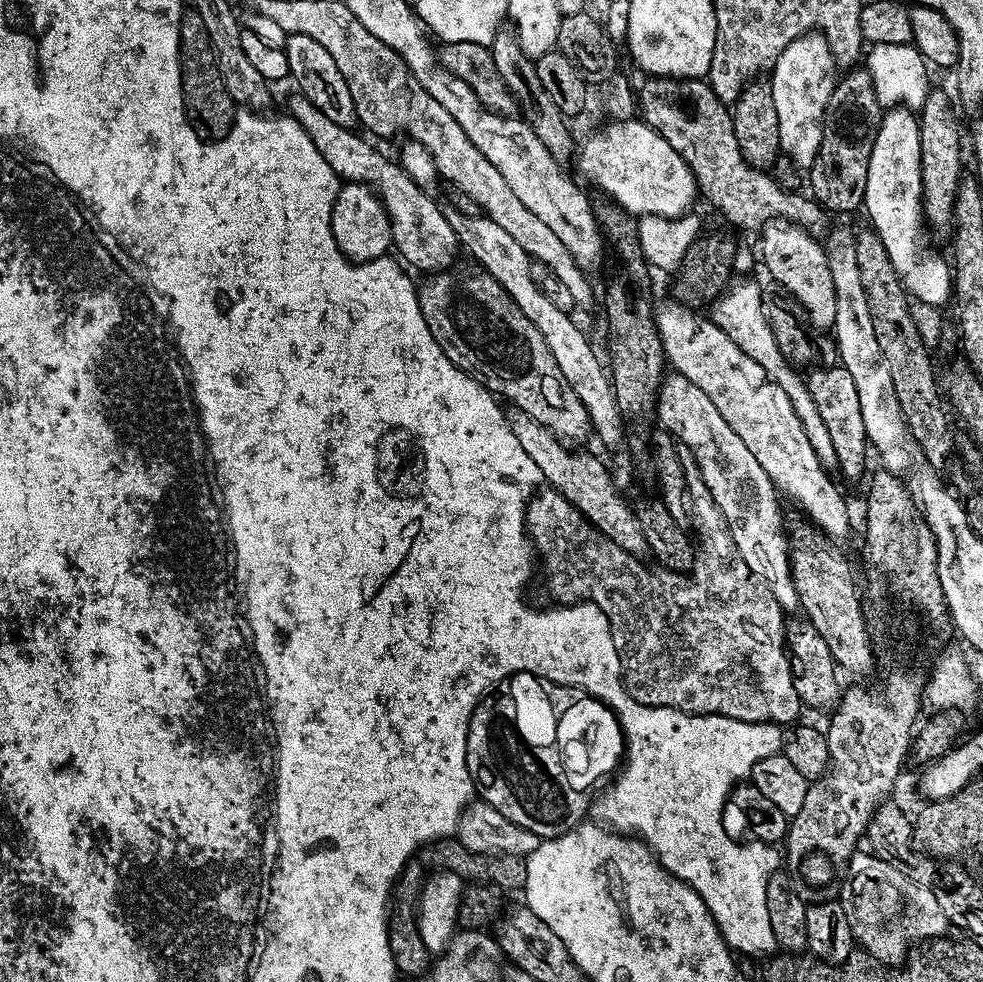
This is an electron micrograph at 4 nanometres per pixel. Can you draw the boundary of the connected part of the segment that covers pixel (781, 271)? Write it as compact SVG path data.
M769 220L762 229L760 252L768 272L804 307L806 315L816 328L831 329L836 322L836 291L830 274L828 254L823 243L815 240L813 233L789 220Z

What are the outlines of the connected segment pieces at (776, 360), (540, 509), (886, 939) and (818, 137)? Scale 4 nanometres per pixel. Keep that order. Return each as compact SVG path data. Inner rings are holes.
M744 280L741 284L733 283L711 305L710 319L728 335L730 342L734 342L734 346L738 346L743 352L750 354L750 358L754 358L754 362L762 365L767 370L769 376L783 384L785 389L795 397L796 414L801 418L808 418L809 423L811 424L812 422L814 424L812 428L815 439L820 440L824 446L831 444L830 434L826 430L824 419L820 417L818 410L814 406L812 395L808 392L807 383L801 377L800 380L796 377L797 369L779 352L778 343L775 342L774 334L771 332L771 324L768 321L765 305L763 303L760 305L759 286L752 280Z
M681 447L679 453L681 464L685 470L687 494L691 496L692 500L694 532L698 537L699 547L702 549L702 555L693 564L690 574L672 572L669 568L661 566L647 568L640 561L641 557L639 555L622 550L614 541L608 540L603 533L596 531L584 519L583 513L572 501L556 491L555 488L544 486L528 501L528 509L524 512L528 538L532 541L535 555L538 557L539 567L540 564L544 567L544 584L548 587L549 594L556 599L553 601L557 605L591 602L604 611L616 637L616 648L620 652L620 671L624 677L624 688L638 702L649 704L655 708L677 708L683 712L694 712L697 716L715 716L719 714L729 716L735 720L772 721L781 726L788 726L791 720L799 716L800 711L802 711L802 705L800 703L800 695L794 690L794 678L792 677L793 661L790 659L789 650L785 645L785 609L781 608L778 598L774 598L774 594L768 589L766 582L762 578L758 578L758 574L754 574L754 570L750 570L750 566L746 566L746 562L742 562L742 554L738 554L738 546L734 546L734 538L730 534L726 518L718 510L718 506L714 502L713 495L710 494L706 482L702 482L702 470L698 470L698 462L694 462L694 454L690 454L690 450L685 447Z
M855 851L848 859L846 871L855 919L860 919L868 927L861 932L859 929L859 943L861 940L864 943L861 945L871 946L874 955L882 962L895 961L892 959L904 948L904 936L908 940L924 942L929 938L943 937L947 933L944 931L949 931L950 925L946 914L942 906L938 906L938 898L934 898L932 889L913 878L905 869L882 860L877 855Z
M813 30L807 36L800 36L792 40L782 50L776 64L770 69L770 83L774 94L774 107L778 110L778 138L780 151L789 156L801 170L811 169L816 161L818 146L822 146L824 133L824 113L828 110L828 99L832 97L832 90L838 79L838 65L832 56L832 48L828 40L819 31Z

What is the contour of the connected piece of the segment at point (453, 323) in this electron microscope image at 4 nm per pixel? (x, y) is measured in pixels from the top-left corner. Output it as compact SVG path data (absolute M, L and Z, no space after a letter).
M483 270L477 271L477 273L477 276L432 274L425 279L428 281L426 281L424 285L419 285L416 297L418 298L419 308L422 310L424 327L430 330L433 340L447 341L447 343L444 344L446 358L450 358L452 366L461 368L464 373L473 377L475 383L479 384L481 389L487 390L489 393L495 394L497 397L505 396L505 398L512 403L512 406L515 406L519 411L526 413L534 422L538 422L542 426L549 428L552 433L560 437L561 441L572 442L568 440L586 439L592 432L592 423L586 414L586 406L582 406L578 394L574 394L574 390L570 390L566 378L562 378L562 370L558 370L558 362L554 362L554 354L550 354L550 346L546 346L546 338L542 338L538 326L534 326L534 322L530 322L530 318L526 318L526 314L522 314L522 310L518 310L518 302L514 302L514 298L510 298L510 294L506 294L506 290L494 277L488 275L488 273Z

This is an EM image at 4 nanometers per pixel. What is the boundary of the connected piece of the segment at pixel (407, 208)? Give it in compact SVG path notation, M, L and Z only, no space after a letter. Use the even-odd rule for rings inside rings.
M293 94L288 100L287 111L300 123L302 130L306 130L306 134L310 134L314 146L318 148L318 152L330 164L330 168L334 170L339 179L349 183L367 184L378 193L384 209L387 210L388 220L391 222L391 236L395 253L397 251L400 254L401 258L399 257L399 259L403 263L408 262L412 267L424 271L424 274L449 269L446 267L453 262L456 254L460 252L457 236L445 218L443 207L438 206L425 189L418 187L397 161L386 158L368 141L360 137L356 130L338 126L338 122L330 122L330 118L326 118L326 114L322 114L322 110L318 110L318 106L314 106L305 96Z

